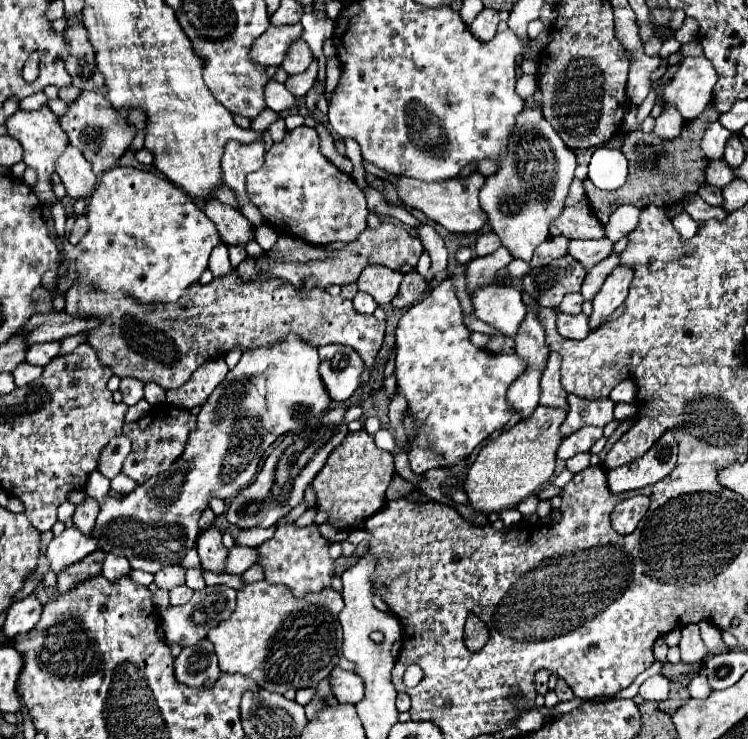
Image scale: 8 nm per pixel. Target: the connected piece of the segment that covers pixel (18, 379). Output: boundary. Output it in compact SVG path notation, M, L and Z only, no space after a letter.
M26 362L26 364L20 364L20 366L12 372L14 382L16 382L18 386L24 386L24 384L30 384L30 382L38 380L40 374L42 374L42 368L40 368L40 366L32 366L32 364L28 364L28 362Z

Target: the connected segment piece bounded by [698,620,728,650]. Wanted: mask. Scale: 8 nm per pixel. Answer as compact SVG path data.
M702 620L702 622L698 622L698 626L700 626L700 634L702 634L702 640L704 640L704 644L708 646L708 650L714 650L714 648L728 650L728 646L726 646L726 644L722 642L722 638L720 638L720 630L718 630L712 622Z

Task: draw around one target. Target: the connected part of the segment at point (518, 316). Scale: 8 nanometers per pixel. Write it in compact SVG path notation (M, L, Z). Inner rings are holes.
M490 284L488 288L476 288L472 292L474 316L492 328L514 338L520 322L526 316L526 306L522 302L520 290L502 284Z

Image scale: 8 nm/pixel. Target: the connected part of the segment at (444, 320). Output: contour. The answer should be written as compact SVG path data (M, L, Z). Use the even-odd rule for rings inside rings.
M442 280L424 300L408 308L396 328L396 384L398 392L406 394L408 410L422 422L418 438L410 444L408 458L414 474L424 474L430 468L456 464L472 454L472 450L492 432L504 428L514 414L506 400L506 392L516 376L524 374L524 360L516 354L492 354L476 348L470 342L470 330L464 326L462 308L452 280Z

